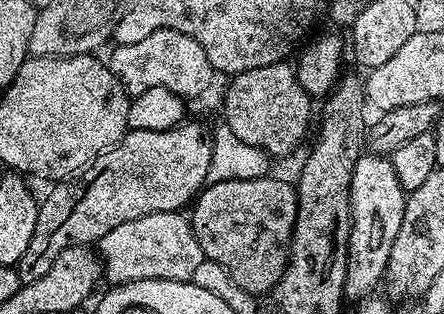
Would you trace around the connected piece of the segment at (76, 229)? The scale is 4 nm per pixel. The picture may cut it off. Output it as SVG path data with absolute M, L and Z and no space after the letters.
M183 120L181 125L164 131L130 129L111 149L99 155L73 179L57 182L51 188L54 190L46 198L41 198L32 243L28 243L24 255L20 255L18 260L16 268L22 284L36 283L36 279L41 279L52 268L52 263L56 263L56 255L60 255L60 251L77 245L93 246L101 237L108 235L108 231L120 227L120 223L132 223L132 219L140 219L144 215L185 210L207 184L206 176L212 159L211 134L204 126L190 120Z

